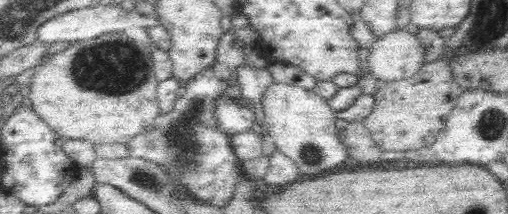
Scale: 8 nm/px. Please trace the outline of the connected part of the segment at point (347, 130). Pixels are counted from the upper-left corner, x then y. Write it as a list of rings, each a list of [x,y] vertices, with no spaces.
[[[351,120],[343,128],[345,136],[342,143],[346,146],[349,158],[353,158],[361,166],[371,166],[379,162],[381,151],[373,143],[362,121]]]

